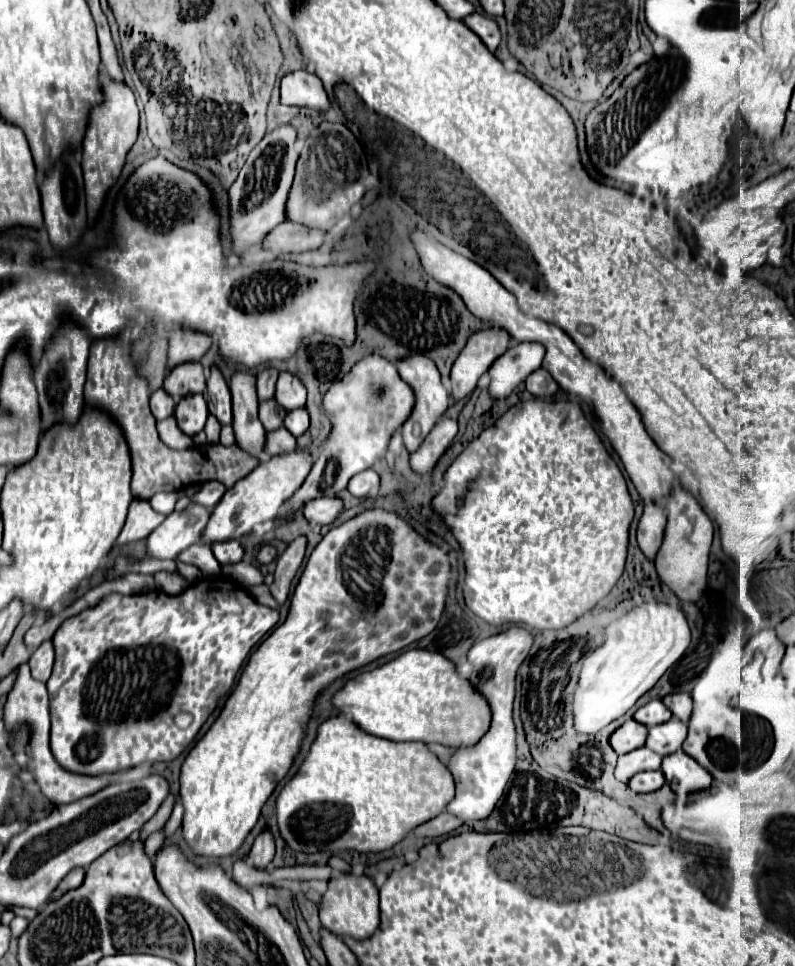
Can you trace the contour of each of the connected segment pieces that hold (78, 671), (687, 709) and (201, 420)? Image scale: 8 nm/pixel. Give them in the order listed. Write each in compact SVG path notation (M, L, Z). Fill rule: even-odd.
M200 580L194 584L194 588L188 588L176 596L166 596L164 592L148 592L148 594L136 594L136 596L122 596L122 594L110 594L106 596L98 606L84 610L78 616L68 618L54 634L54 650L56 650L56 662L52 676L48 680L48 694L50 694L50 720L52 720L52 734L50 734L50 748L56 758L56 762L72 772L72 774L84 774L84 776L102 776L102 774L116 774L124 772L142 764L156 764L156 762L168 762L174 760L184 752L184 748L194 740L202 724L208 720L208 716L216 710L222 696L226 696L234 682L238 672L242 670L250 650L264 638L266 632L270 632L278 622L278 612L270 606L258 604L250 594L244 594L244 588L236 586L232 580ZM178 716L190 718L190 724L182 728L178 724Z
M680 692L680 694L666 694L662 698L662 702L670 708L670 712L674 716L678 716L682 722L688 722L688 718L692 714L692 698L690 698L690 694L684 694L684 692Z
M194 394L190 398L182 398L180 404L174 410L178 428L188 434L188 436L196 436L198 432L204 430L206 418L208 418L208 408L206 408L206 400L202 394Z

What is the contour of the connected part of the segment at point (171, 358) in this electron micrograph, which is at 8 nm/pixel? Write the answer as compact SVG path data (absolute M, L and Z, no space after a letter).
M172 330L168 336L166 372L186 362L200 362L200 358L208 352L208 348L210 336L188 330Z

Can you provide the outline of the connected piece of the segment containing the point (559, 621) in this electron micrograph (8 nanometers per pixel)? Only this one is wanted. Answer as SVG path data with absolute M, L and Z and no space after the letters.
M528 400L528 402L520 402L518 406L512 406L494 426L486 428L476 440L472 440L466 446L466 450L450 464L450 468L444 474L444 486L432 498L430 508L442 518L442 522L450 528L450 532L454 534L454 538L462 548L464 566L466 566L466 578L462 590L468 610L490 626L524 624L534 630L564 628L572 624L576 618L580 618L582 614L586 614L588 610L592 610L598 604L598 600L602 600L612 590L612 586L618 582L618 578L624 572L626 550L628 550L628 528L634 516L634 504L630 500L626 480L620 468L610 458L596 430L588 424L576 402L546 404L544 400Z

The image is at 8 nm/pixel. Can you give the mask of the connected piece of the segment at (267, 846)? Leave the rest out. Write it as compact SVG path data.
M262 832L256 840L254 840L254 846L248 854L248 862L254 866L254 868L266 868L274 858L274 838L270 832Z

